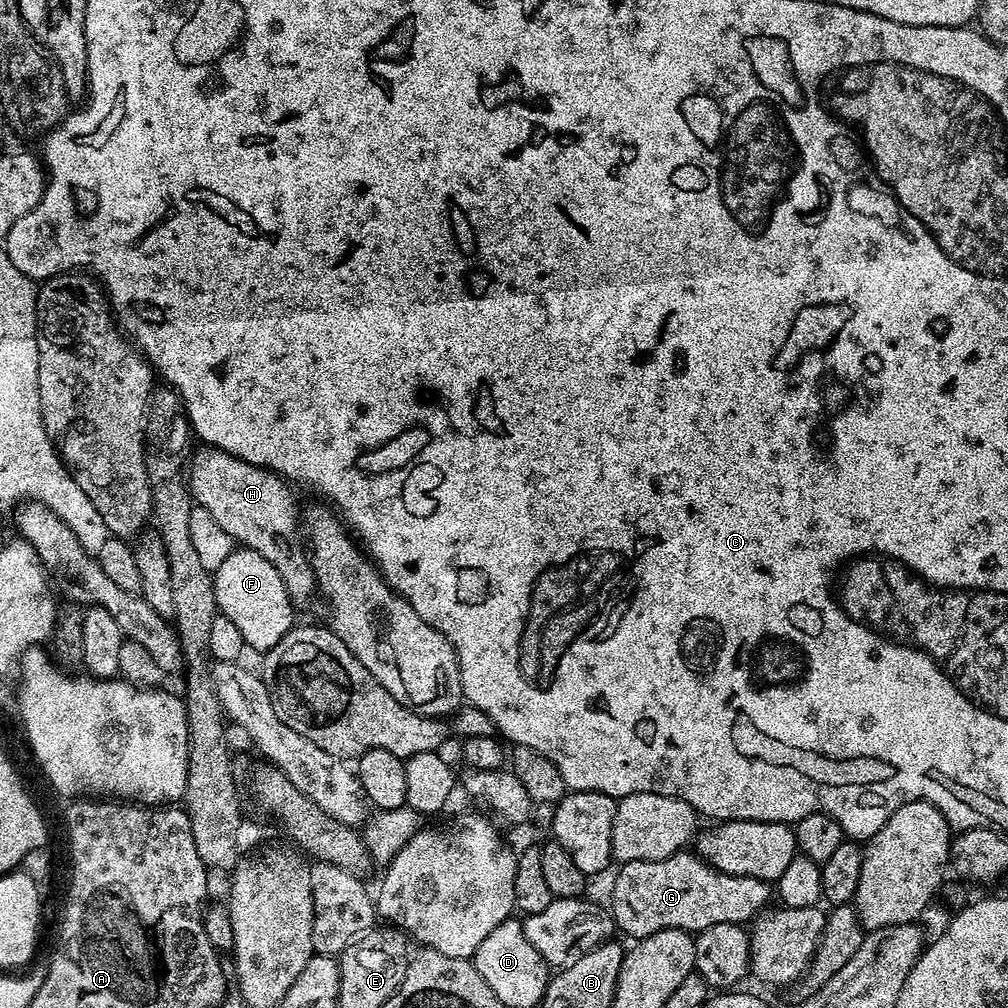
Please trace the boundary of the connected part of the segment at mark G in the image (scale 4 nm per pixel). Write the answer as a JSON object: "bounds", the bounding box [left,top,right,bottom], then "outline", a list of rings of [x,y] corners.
{"bounds":[612,850,774,941],"outline":[[[692,850],[675,852],[670,858],[661,860],[635,860],[629,864],[620,864],[618,870],[620,873],[612,884],[612,921],[621,933],[624,931],[626,935],[632,936],[633,941],[645,940],[650,934],[671,928],[681,928],[684,932],[697,934],[718,923],[744,926],[765,911],[769,907],[768,899],[773,899],[774,896],[769,881],[719,872]]]}

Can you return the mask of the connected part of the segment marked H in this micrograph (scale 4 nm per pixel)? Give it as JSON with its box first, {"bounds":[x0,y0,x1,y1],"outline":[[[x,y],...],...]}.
{"bounds":[186,446,318,605],"outline":[[[200,446],[192,456],[192,464],[190,456],[186,483],[195,507],[205,508],[233,542],[262,554],[278,570],[293,605],[311,602],[312,595],[317,595],[318,585],[305,545],[304,548],[300,545],[302,520],[296,517],[293,489],[277,473],[242,462],[217,448]]]}

